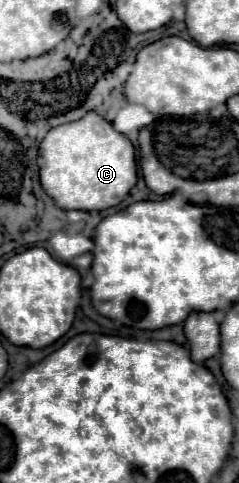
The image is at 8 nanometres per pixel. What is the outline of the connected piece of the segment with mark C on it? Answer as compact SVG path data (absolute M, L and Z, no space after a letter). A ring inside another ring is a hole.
M89 111L81 121L53 127L41 141L37 163L45 193L53 197L61 209L103 211L115 207L137 183L135 149L131 141L95 111Z

